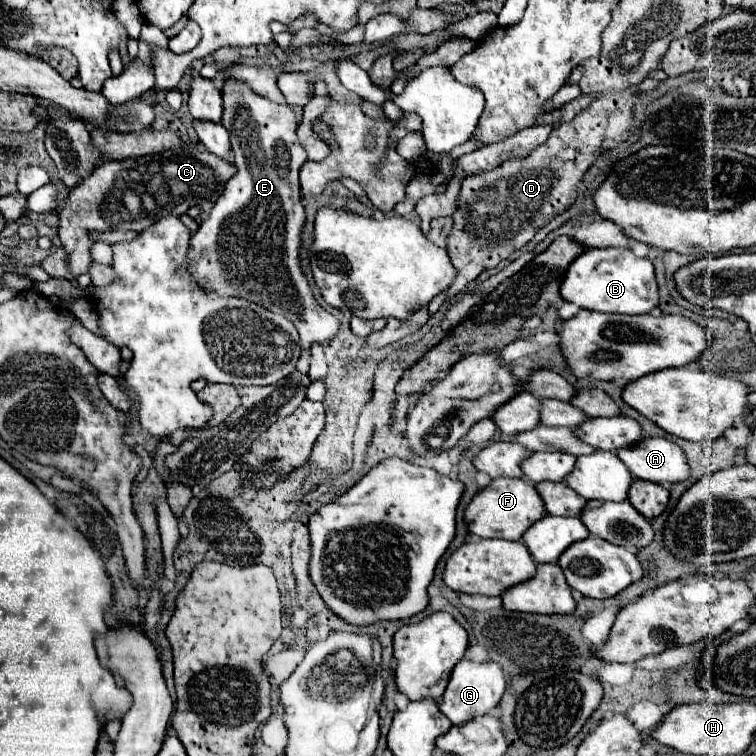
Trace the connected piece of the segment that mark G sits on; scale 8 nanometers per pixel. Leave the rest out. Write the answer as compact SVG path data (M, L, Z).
M460 660L450 676L450 684L442 696L440 710L446 714L446 718L456 726L464 724L476 716L488 714L498 706L502 700L502 694L506 692L506 678L502 666L496 662L472 662L472 660Z

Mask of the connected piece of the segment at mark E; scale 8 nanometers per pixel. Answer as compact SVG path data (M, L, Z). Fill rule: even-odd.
M234 76L224 80L222 100L222 126L230 134L238 172L190 240L194 276L206 290L238 296L286 316L300 334L302 352L314 344L324 346L338 334L340 322L316 302L300 264L306 214L300 202L298 170L306 162L306 152L296 138L294 112L254 94Z

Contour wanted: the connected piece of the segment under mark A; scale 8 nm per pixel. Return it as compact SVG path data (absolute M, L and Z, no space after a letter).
M644 438L616 454L636 480L676 484L690 478L690 464L684 450L666 438Z

